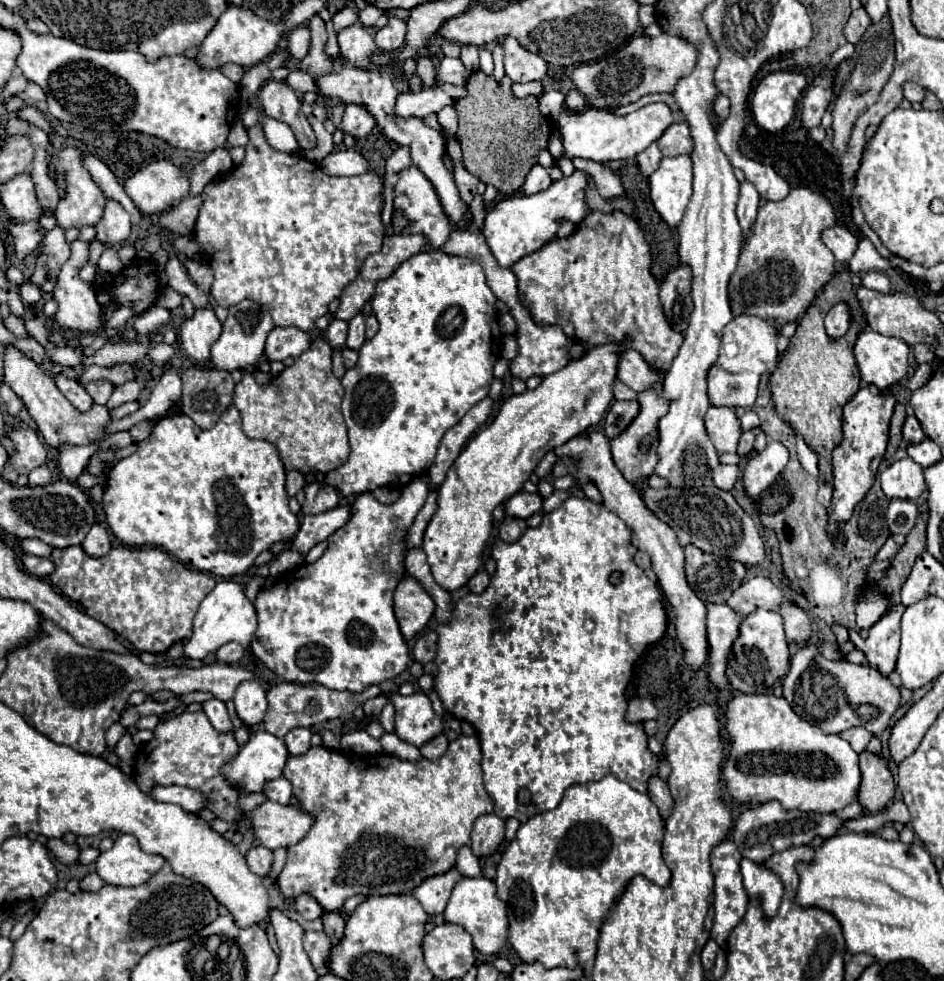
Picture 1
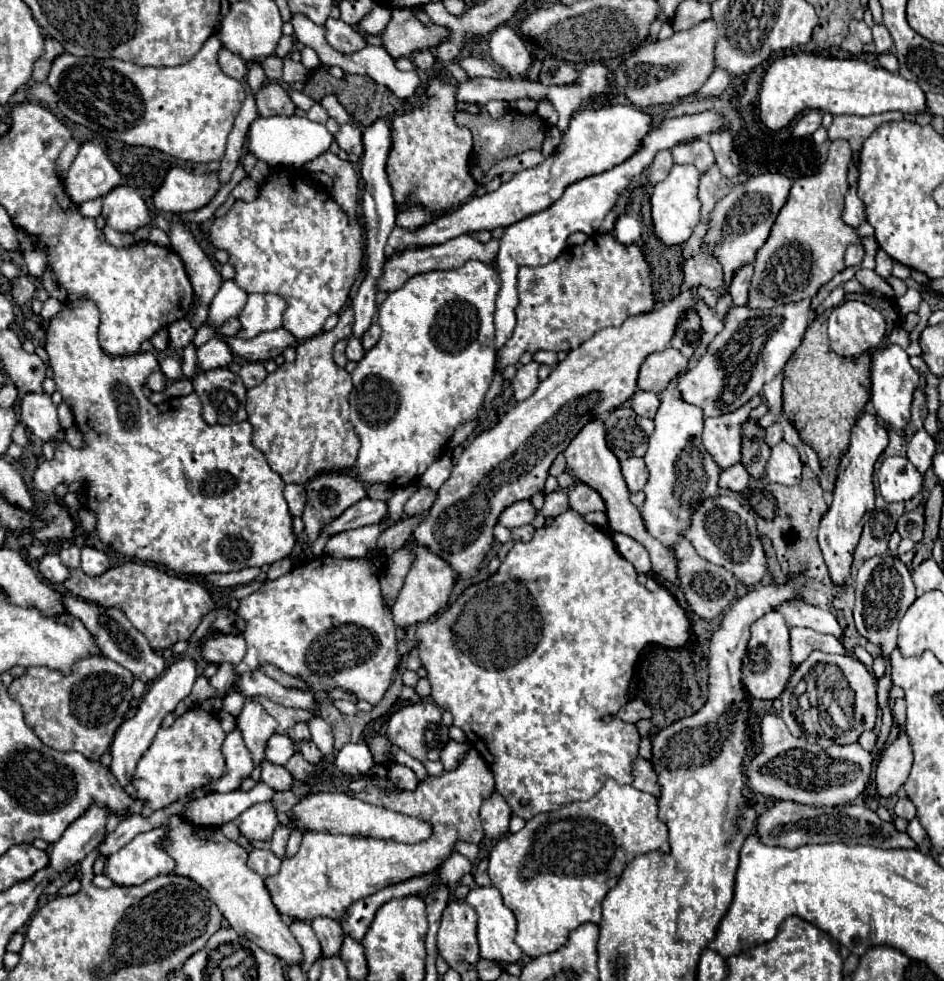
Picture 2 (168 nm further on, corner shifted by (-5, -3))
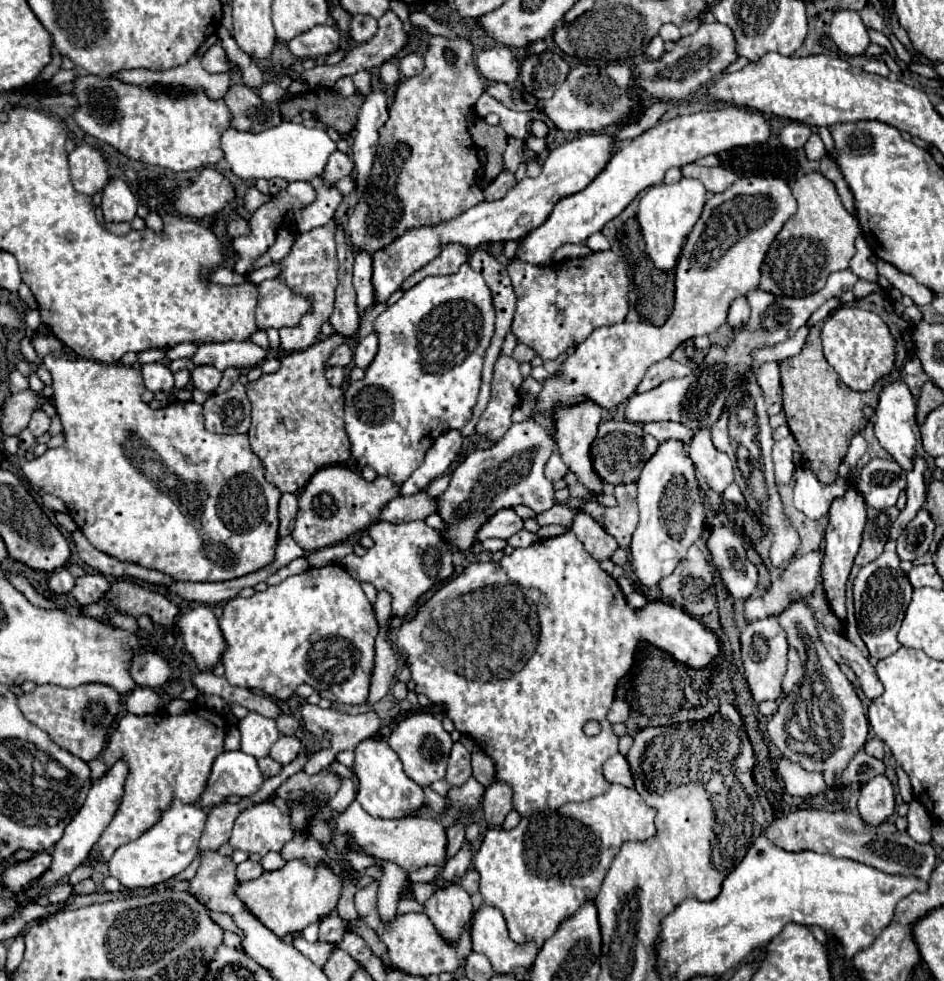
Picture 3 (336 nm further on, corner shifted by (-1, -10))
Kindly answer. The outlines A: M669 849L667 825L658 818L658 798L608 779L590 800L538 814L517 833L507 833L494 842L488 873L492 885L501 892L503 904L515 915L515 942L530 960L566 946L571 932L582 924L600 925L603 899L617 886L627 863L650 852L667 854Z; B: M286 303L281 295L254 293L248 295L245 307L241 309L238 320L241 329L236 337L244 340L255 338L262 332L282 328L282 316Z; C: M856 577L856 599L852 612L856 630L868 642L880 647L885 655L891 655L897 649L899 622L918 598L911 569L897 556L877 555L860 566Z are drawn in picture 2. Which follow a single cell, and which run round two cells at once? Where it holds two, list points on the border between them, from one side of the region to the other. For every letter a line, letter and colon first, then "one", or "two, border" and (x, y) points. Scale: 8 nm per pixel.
A: one
B: one
C: one

